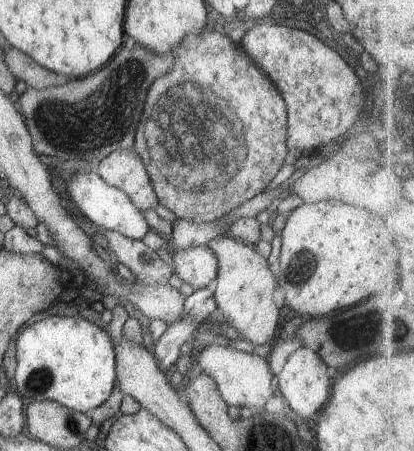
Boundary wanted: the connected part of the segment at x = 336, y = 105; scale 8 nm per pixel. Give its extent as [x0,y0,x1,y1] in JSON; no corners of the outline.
[239,20,370,154]

